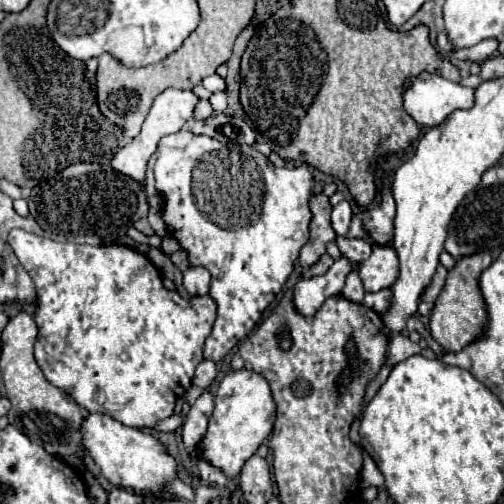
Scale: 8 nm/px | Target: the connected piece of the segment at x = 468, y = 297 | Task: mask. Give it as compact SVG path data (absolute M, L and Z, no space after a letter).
M487 252L471 254L467 258L459 258L447 274L443 292L439 294L439 298L435 300L435 306L431 310L429 330L431 330L431 336L449 352L459 352L459 348L465 348L485 328L487 310L485 310L483 296L479 292L479 276L491 262L493 262L493 258Z

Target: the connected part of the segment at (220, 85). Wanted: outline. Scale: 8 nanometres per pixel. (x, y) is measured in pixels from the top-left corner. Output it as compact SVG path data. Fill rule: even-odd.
M213 74L213 76L203 78L203 86L205 86L209 92L221 92L221 90L225 90L225 80L223 80L221 76Z

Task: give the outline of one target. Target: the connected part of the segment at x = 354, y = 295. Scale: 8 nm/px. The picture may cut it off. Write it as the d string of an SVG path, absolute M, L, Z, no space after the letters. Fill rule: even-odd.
M357 270L351 272L351 274L347 276L347 282L345 282L343 294L345 294L349 300L353 300L353 302L361 302L361 300L363 300L365 290L363 290L363 284L361 284L361 278L359 278Z

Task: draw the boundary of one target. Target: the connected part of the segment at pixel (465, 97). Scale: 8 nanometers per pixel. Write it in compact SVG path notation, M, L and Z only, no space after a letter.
M423 72L419 76L415 76L411 80L411 84L405 88L403 92L403 108L405 112L423 128L433 128L439 126L441 122L445 122L445 118L459 110L459 108L471 108L475 102L475 90L455 84L451 80L445 80L439 74L431 74L431 72Z

